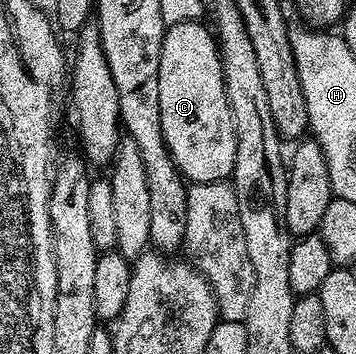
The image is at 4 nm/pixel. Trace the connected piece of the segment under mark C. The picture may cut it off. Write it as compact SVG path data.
M202 20L167 25L161 43L161 135L179 172L191 183L225 181L237 163L237 131L223 82L215 34Z

